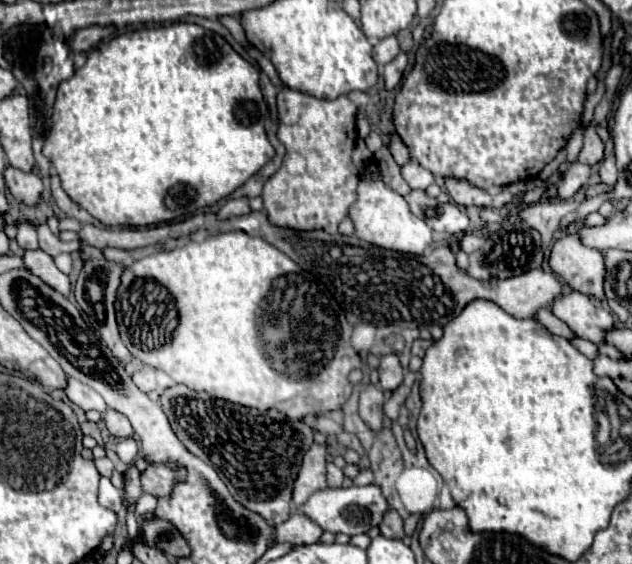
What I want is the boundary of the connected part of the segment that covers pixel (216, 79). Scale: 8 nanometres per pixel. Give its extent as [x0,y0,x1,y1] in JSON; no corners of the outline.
[43,23,275,227]

